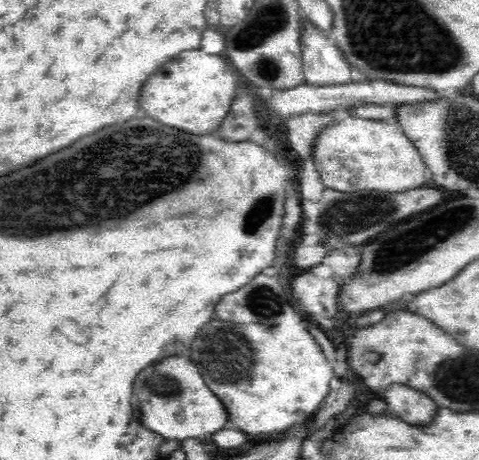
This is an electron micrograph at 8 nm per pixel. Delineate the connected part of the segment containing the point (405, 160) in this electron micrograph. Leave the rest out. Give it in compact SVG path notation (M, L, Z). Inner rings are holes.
M354 115L341 116L337 122L322 128L314 142L314 162L324 188L340 192L402 192L426 184L426 164L400 126Z

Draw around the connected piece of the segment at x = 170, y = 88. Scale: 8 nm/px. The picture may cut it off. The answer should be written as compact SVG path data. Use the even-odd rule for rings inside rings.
M188 50L166 62L144 82L140 92L140 108L146 116L160 120L162 124L186 130L190 134L208 134L220 126L235 101L238 94L236 78L234 69L228 68L222 57L202 50Z

